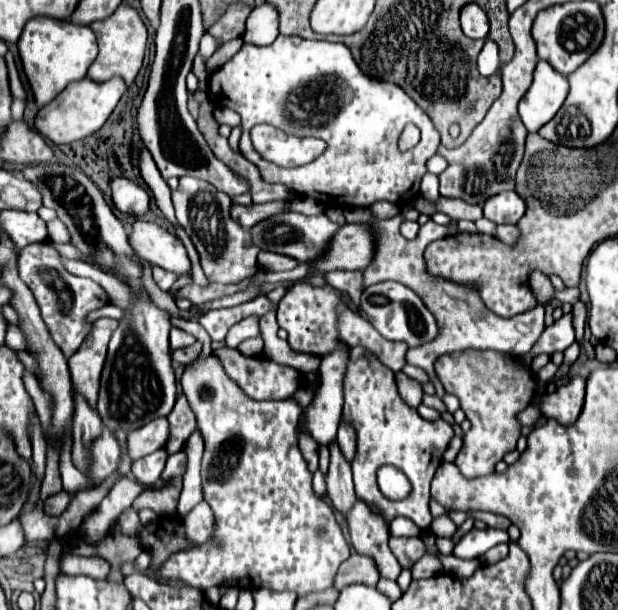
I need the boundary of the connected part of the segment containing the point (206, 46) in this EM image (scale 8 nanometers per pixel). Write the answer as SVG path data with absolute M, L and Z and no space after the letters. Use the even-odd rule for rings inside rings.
M204 33L202 41L200 41L200 49L198 49L198 53L200 53L202 59L204 59L204 65L208 65L208 59L210 59L212 53L214 53L216 49L218 49L218 41L214 41L212 35Z

